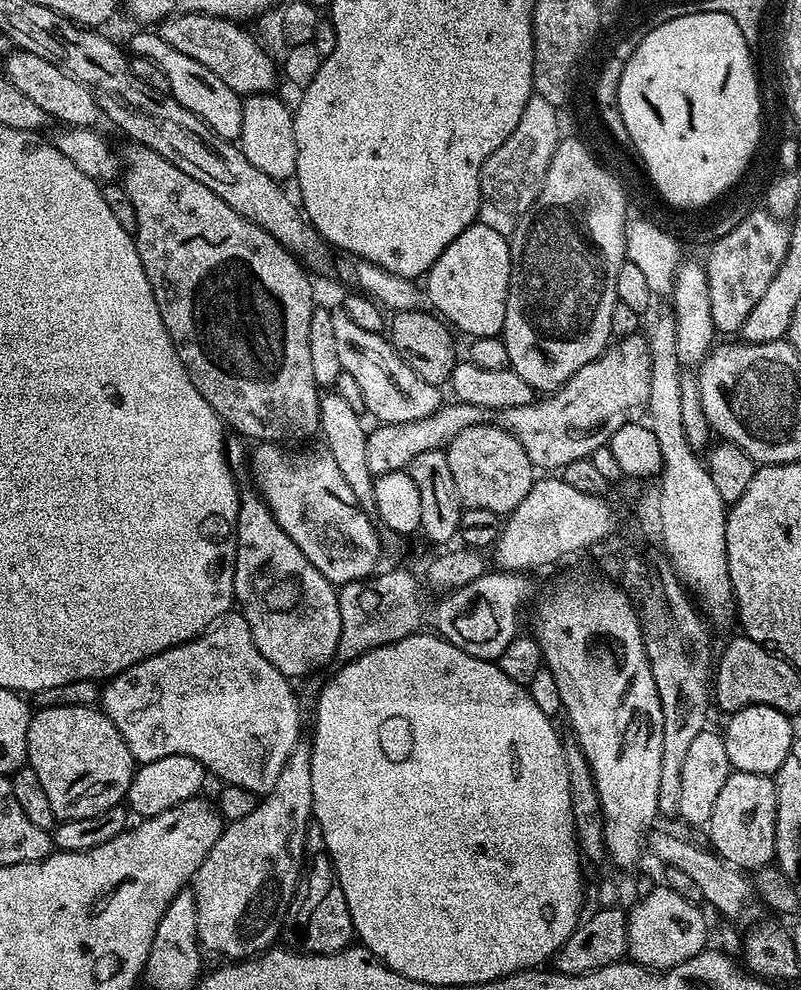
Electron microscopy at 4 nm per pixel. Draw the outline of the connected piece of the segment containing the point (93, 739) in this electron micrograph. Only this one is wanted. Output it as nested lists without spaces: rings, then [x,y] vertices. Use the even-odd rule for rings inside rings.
[[[96,706],[36,708],[28,727],[27,765],[38,774],[57,821],[90,818],[93,814],[102,814],[102,810],[123,805],[130,790],[132,775],[138,767],[114,722],[110,722],[106,713]]]

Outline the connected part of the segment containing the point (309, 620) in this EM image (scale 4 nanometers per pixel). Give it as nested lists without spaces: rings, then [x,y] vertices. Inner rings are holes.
[[[255,490],[240,492],[240,505],[234,533],[236,544],[236,564],[232,569],[232,590],[238,610],[250,626],[254,646],[284,676],[291,677],[292,671],[308,672],[311,668],[320,668],[336,655],[339,631],[342,619],[339,617],[339,598],[337,589],[314,565],[302,554],[302,550],[289,538],[286,530],[278,526],[274,514],[268,509],[264,497]]]

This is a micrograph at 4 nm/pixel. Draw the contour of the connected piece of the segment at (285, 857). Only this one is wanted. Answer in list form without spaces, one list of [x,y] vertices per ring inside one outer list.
[[[301,742],[296,744],[290,754],[290,758],[286,760],[286,766],[282,766],[282,774],[278,774],[278,782],[274,782],[274,790],[263,793],[262,799],[256,805],[256,809],[250,814],[246,814],[246,818],[238,818],[237,820],[231,821],[231,823],[225,827],[224,831],[220,833],[218,842],[214,842],[210,854],[206,854],[202,866],[198,866],[196,875],[190,884],[190,891],[194,899],[196,899],[196,914],[198,916],[196,935],[199,936],[201,945],[203,945],[207,951],[209,948],[210,951],[217,952],[220,956],[228,956],[224,958],[227,958],[229,961],[239,962],[253,956],[258,956],[262,952],[267,952],[269,948],[277,943],[284,912],[288,908],[288,903],[292,900],[292,896],[296,893],[296,885],[298,883],[298,864],[296,868],[296,860],[303,861],[305,859],[304,839],[306,838],[306,830],[308,829],[309,823],[313,819],[312,787],[310,786],[311,757],[311,743]]]

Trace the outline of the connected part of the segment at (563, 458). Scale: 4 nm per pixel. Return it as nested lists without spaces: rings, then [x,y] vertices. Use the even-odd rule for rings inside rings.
[[[635,334],[617,339],[596,360],[582,366],[582,370],[545,398],[495,413],[494,422],[518,438],[533,469],[561,470],[578,459],[589,459],[594,450],[607,445],[618,426],[637,423],[648,407],[650,384],[648,341],[643,335]]]

